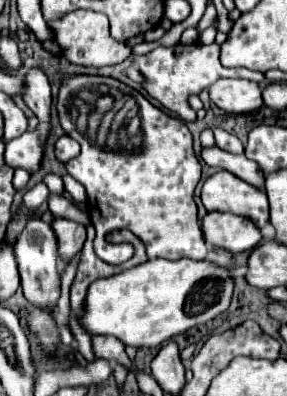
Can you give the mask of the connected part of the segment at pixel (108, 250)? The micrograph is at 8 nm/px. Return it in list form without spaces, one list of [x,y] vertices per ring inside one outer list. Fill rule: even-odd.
[[[90,75],[68,77],[62,83],[60,95],[58,95],[58,113],[66,133],[82,145],[82,153],[76,159],[68,161],[66,169],[88,191],[86,207],[90,211],[90,221],[96,229],[94,251],[102,261],[120,265],[134,254],[131,244],[113,244],[106,240],[106,233],[114,229],[130,229],[134,235],[138,235],[146,243],[146,251],[150,259],[156,259],[156,257],[204,259],[206,257],[208,251],[198,223],[198,207],[194,203],[194,189],[200,181],[202,167],[192,147],[192,133],[188,131],[182,119],[166,115],[164,111],[154,107],[148,99],[144,99],[138,91],[130,89],[128,85],[116,79],[90,77]],[[98,85],[107,85],[124,93],[130,93],[138,101],[140,117],[142,117],[142,133],[144,133],[144,143],[142,143],[144,149],[140,153],[128,155],[128,153],[104,151],[102,147],[90,145],[88,139],[84,139],[78,133],[76,123],[72,121],[70,109],[68,109],[72,99],[70,93],[78,93],[80,89],[94,89]],[[174,217],[180,217],[180,219],[174,219]]]

